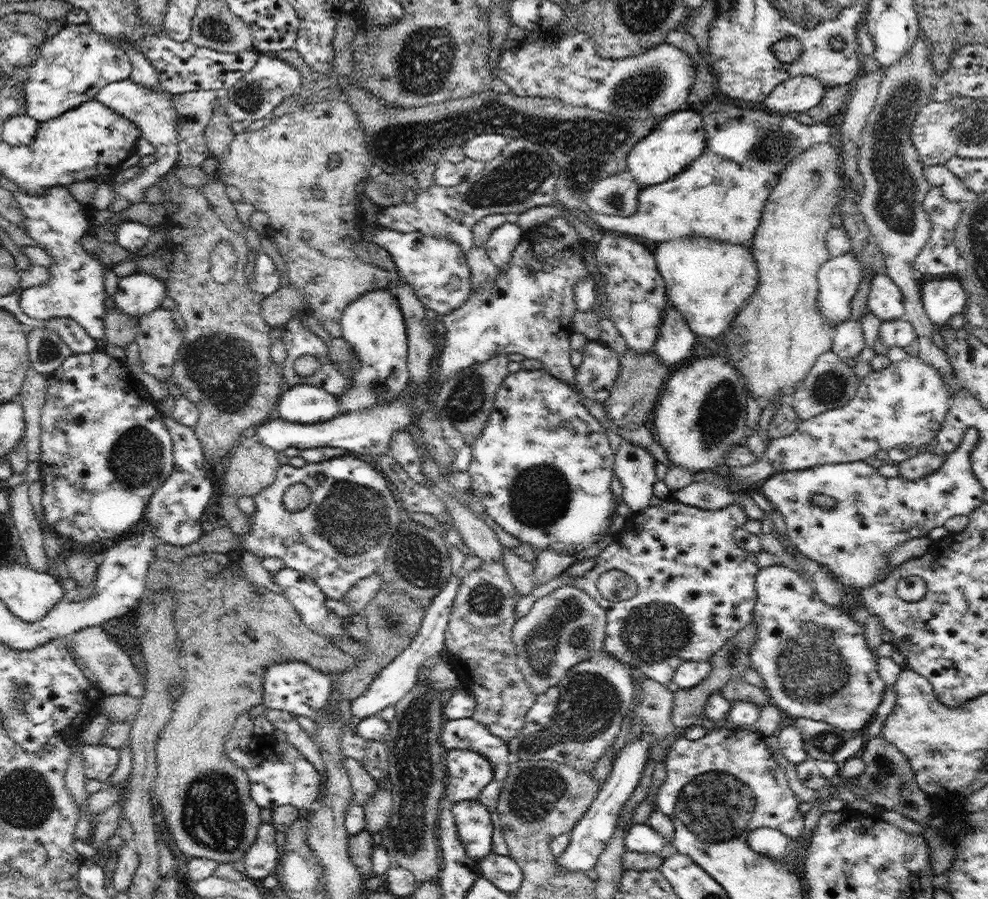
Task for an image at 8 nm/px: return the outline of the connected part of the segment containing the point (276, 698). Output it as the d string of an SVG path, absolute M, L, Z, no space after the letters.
M280 661L266 667L262 706L314 718L322 707L328 705L332 693L331 684L332 678L328 674L322 673L306 662Z

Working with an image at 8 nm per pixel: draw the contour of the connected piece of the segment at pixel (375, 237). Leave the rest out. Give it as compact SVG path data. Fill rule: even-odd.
M383 227L376 234L372 234L372 241L390 253L397 266L396 273L410 284L425 308L432 309L438 315L445 315L457 310L467 300L471 292L470 269L464 249L450 235L434 237L420 231L400 233Z

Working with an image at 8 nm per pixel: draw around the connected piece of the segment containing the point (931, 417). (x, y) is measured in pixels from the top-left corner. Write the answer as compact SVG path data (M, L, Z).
M919 356L891 363L878 372L870 372L859 380L856 394L848 404L824 411L812 418L799 420L796 432L791 436L771 440L764 455L778 471L799 471L821 464L863 461L874 456L878 450L889 451L898 446L921 447L930 444L939 434L948 414L950 389L941 371Z

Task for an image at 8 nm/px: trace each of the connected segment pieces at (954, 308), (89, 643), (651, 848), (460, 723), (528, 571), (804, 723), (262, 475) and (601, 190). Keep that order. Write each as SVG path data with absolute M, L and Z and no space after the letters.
M933 279L921 285L923 310L936 326L948 326L955 314L964 313L967 295L960 281Z
M100 625L82 628L69 638L67 646L70 646L68 647L70 654L76 654L94 673L99 690L104 696L130 695L136 698L142 696L145 685L136 672L131 653L125 649L123 644L116 643L110 634L102 631Z
M632 823L623 840L628 851L661 855L662 858L674 852L667 839L648 826L648 823Z
M472 717L444 720L444 726L442 727L442 731L440 731L440 738L442 738L442 744L446 749L470 749L478 751L480 755L486 757L494 765L494 779L480 792L477 800L483 806L486 806L491 815L491 822L493 824L492 851L501 856L509 856L509 849L505 842L501 819L497 812L500 793L504 787L510 765L514 763L509 746L502 738L494 736L486 726L481 722L476 722Z
M503 548L504 566L520 597L532 594L536 587L535 565L515 554L513 548Z
M796 718L794 723L802 731L802 743L808 756L834 762L839 769L865 746L864 731L848 731L811 718Z
M255 436L242 438L234 448L228 471L222 476L224 494L238 500L241 496L257 495L270 486L277 477L277 451L260 445Z
M630 172L612 173L586 191L583 207L604 215L629 217L638 211L641 189Z

